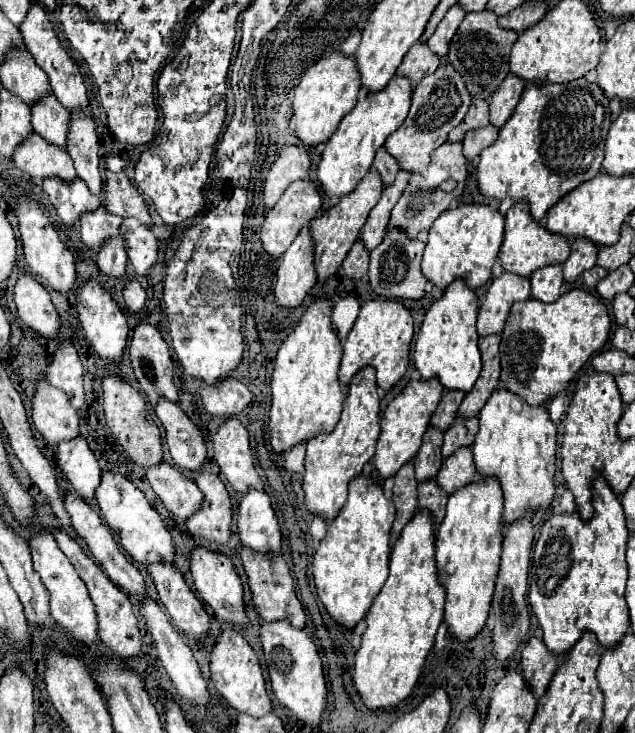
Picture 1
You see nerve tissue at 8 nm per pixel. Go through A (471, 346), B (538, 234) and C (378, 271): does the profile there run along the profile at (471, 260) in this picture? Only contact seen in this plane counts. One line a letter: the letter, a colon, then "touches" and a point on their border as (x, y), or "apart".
A: touches (463, 282)
B: touches (503, 236)
C: touches (421, 261)

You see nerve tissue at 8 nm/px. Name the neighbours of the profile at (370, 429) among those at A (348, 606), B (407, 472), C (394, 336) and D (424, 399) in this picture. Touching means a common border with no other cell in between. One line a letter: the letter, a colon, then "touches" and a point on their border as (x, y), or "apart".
A: touches (346, 498)
B: apart
C: touches (360, 370)
D: touches (377, 437)

